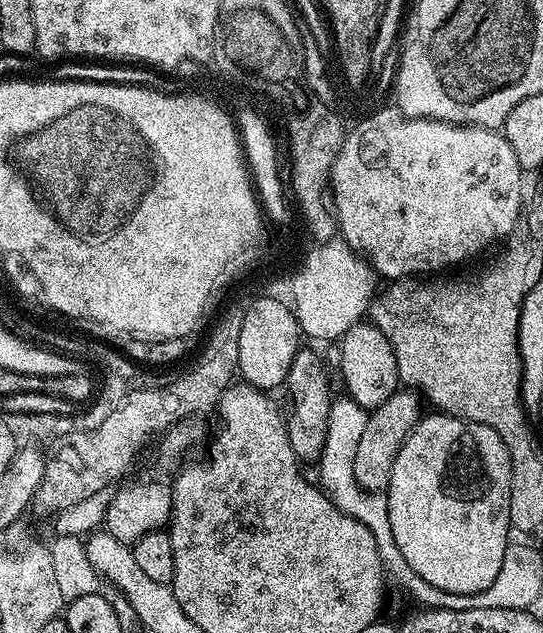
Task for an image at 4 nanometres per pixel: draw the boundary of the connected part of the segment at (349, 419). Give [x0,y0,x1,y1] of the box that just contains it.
[319,395,469,611]

